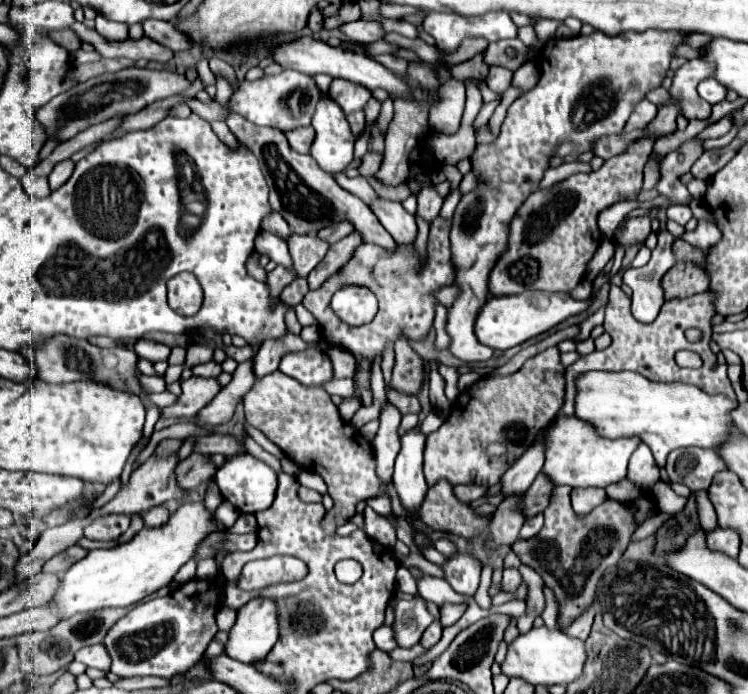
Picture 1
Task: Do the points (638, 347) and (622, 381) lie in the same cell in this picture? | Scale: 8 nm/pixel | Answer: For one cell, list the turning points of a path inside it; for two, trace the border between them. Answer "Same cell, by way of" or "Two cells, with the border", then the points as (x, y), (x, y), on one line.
Two cells, with the border (573, 416), (576, 397), (576, 376), (592, 370), (608, 372), (632, 371), (654, 382), (679, 382), (696, 386), (696, 388), (705, 392)

